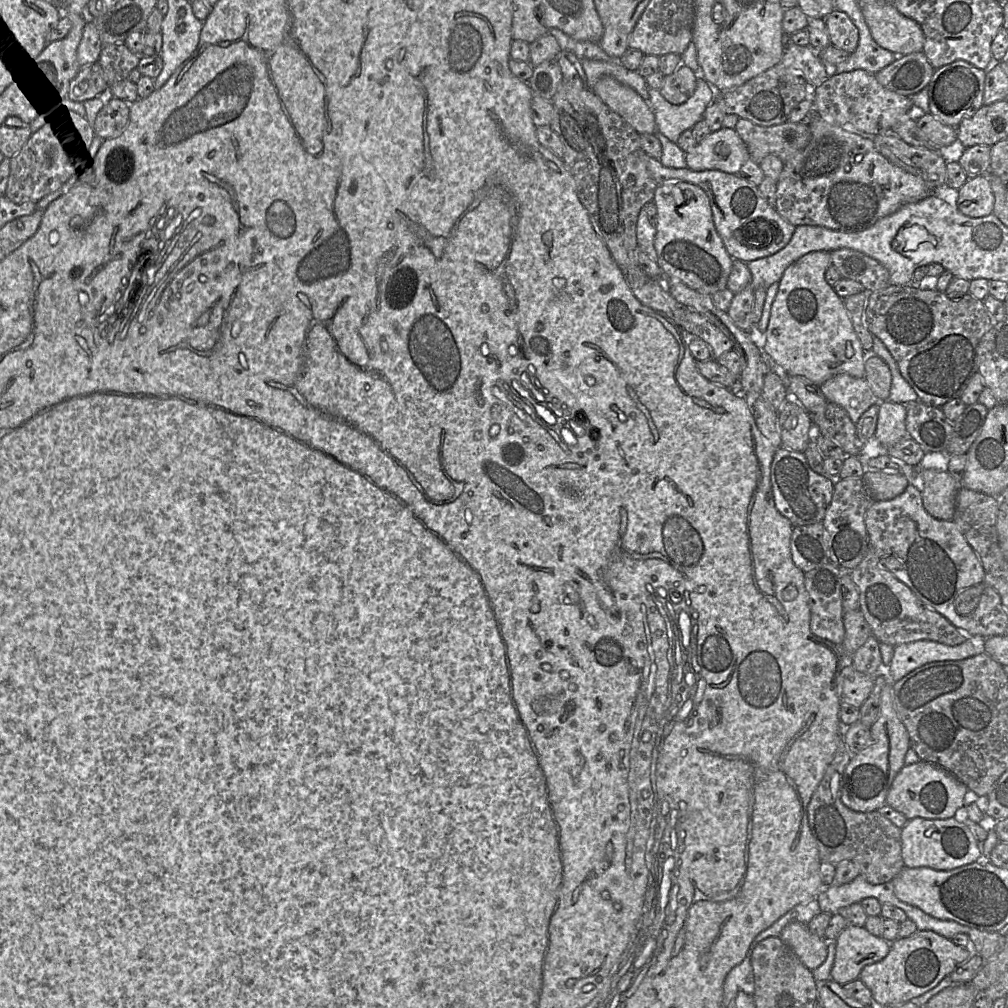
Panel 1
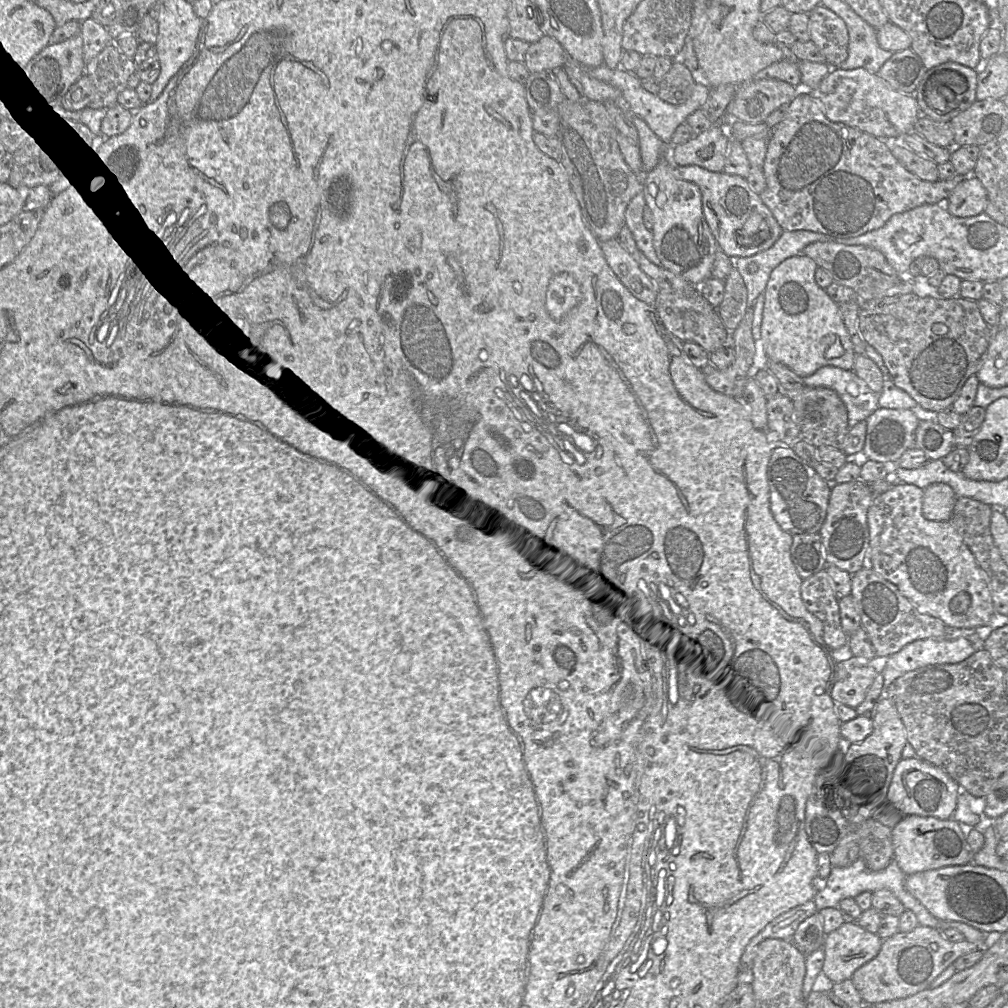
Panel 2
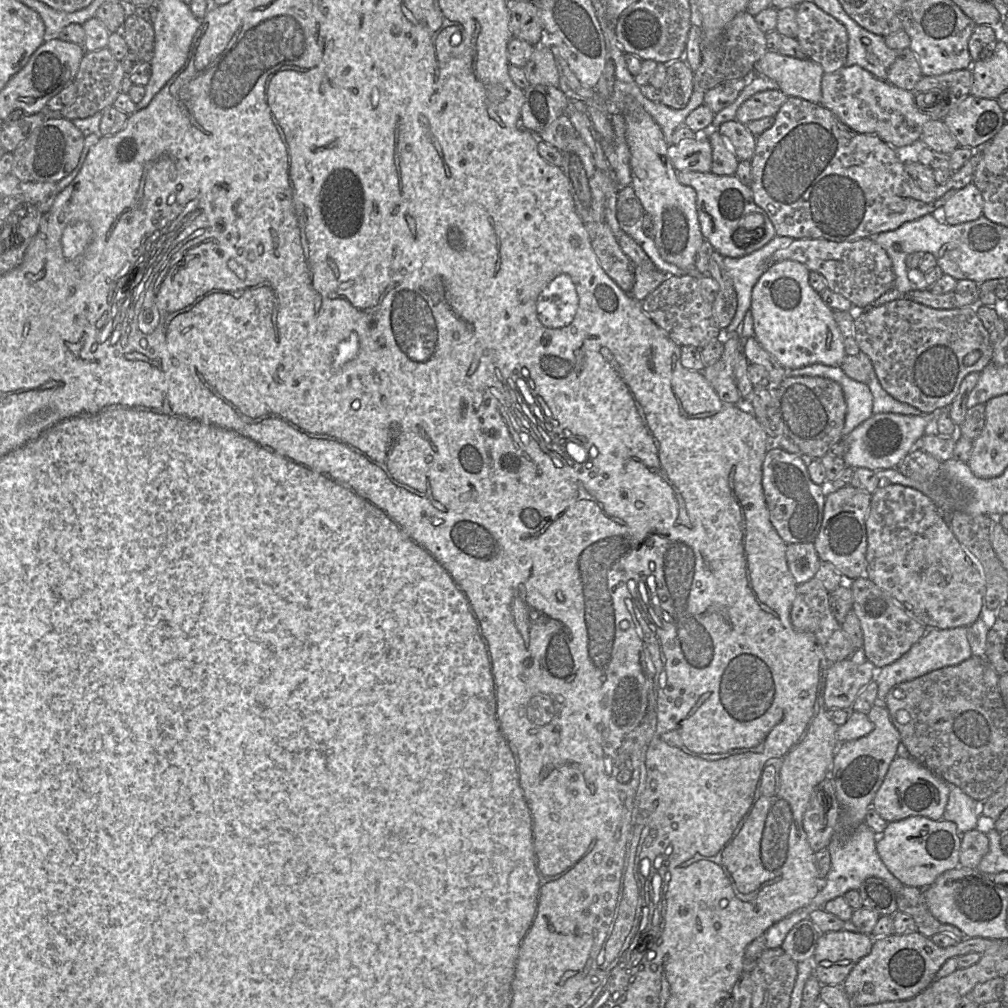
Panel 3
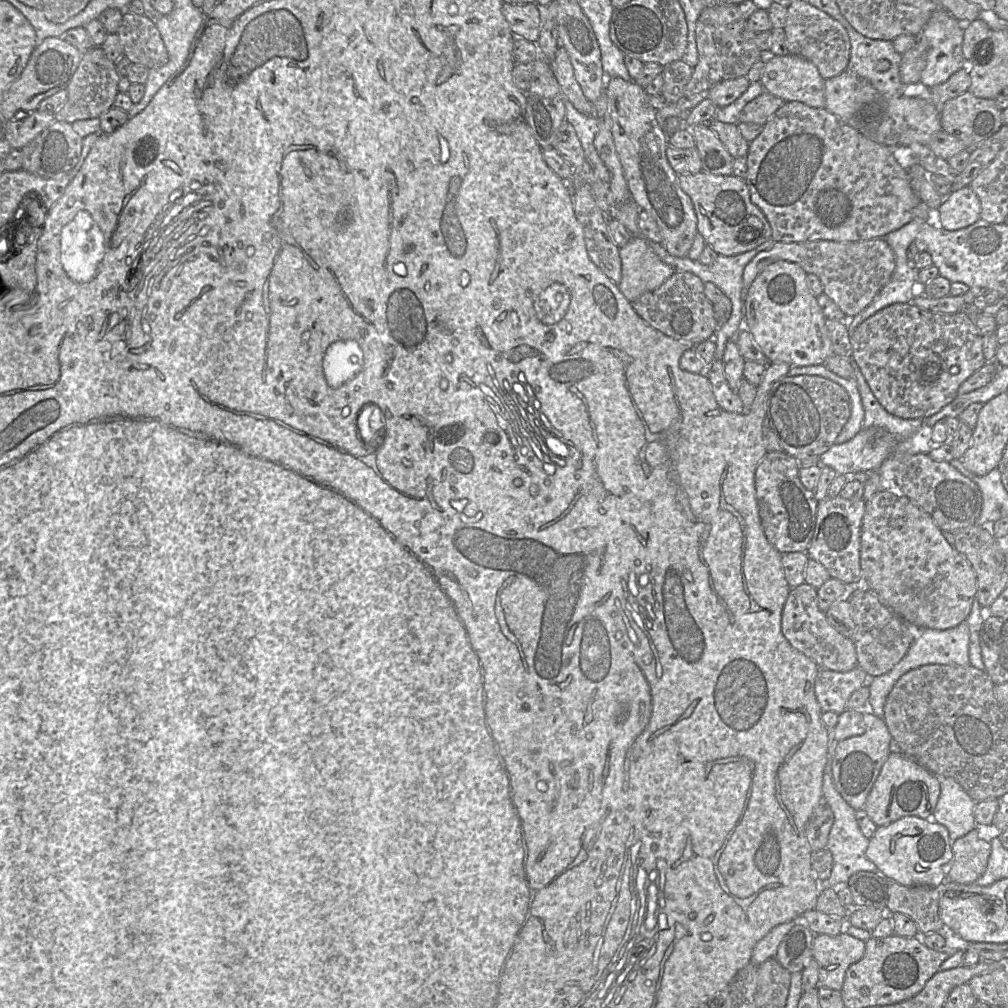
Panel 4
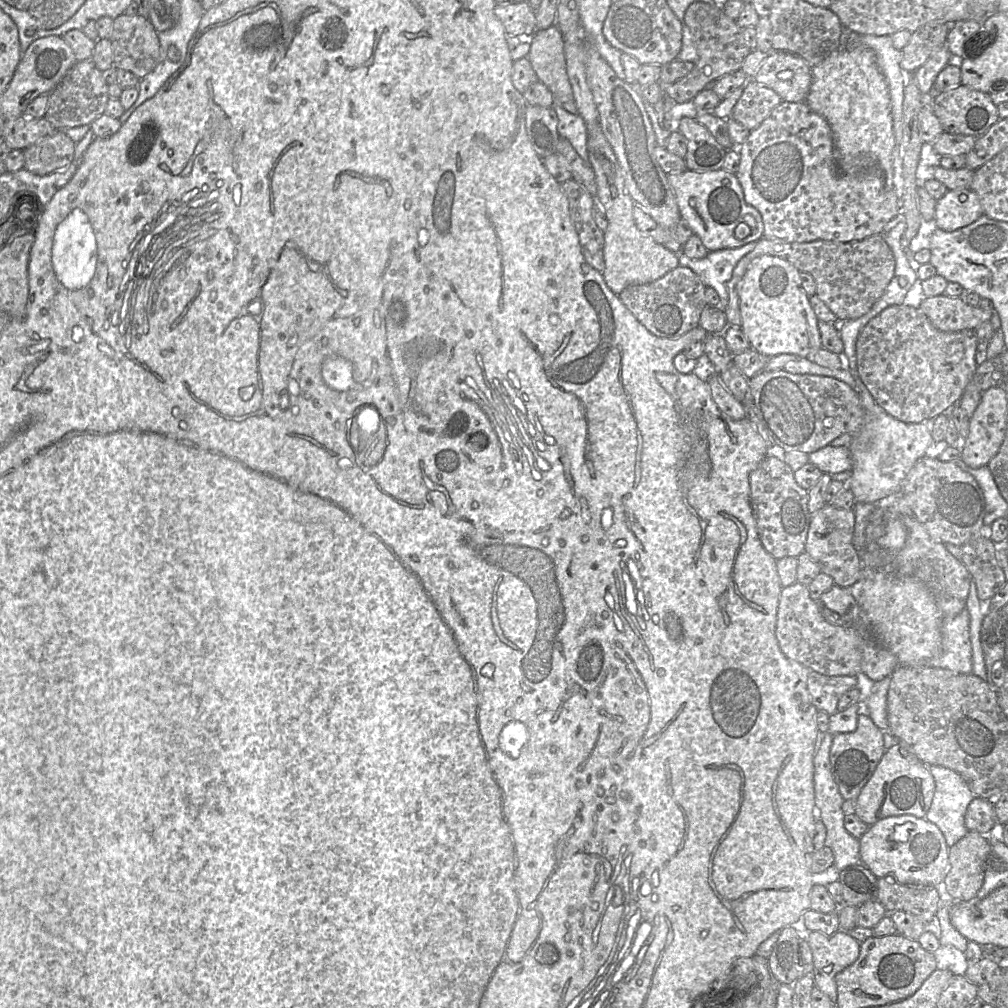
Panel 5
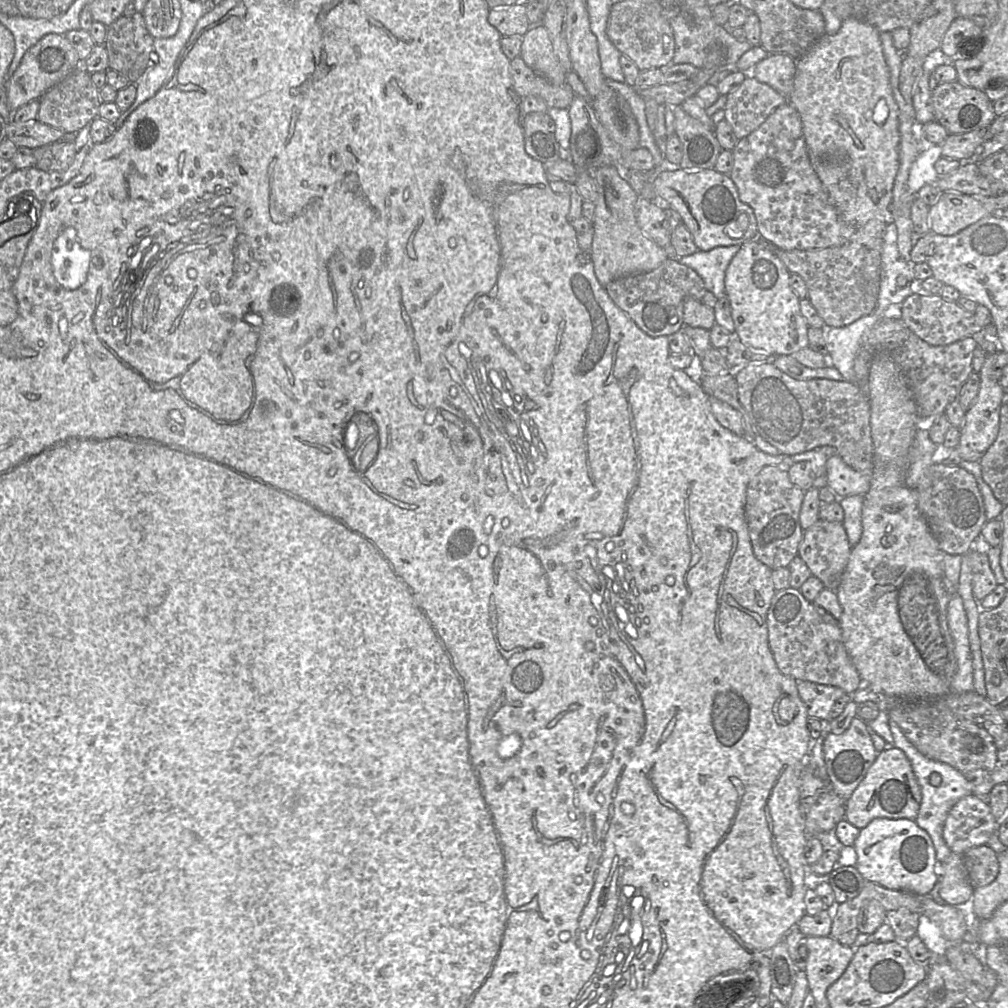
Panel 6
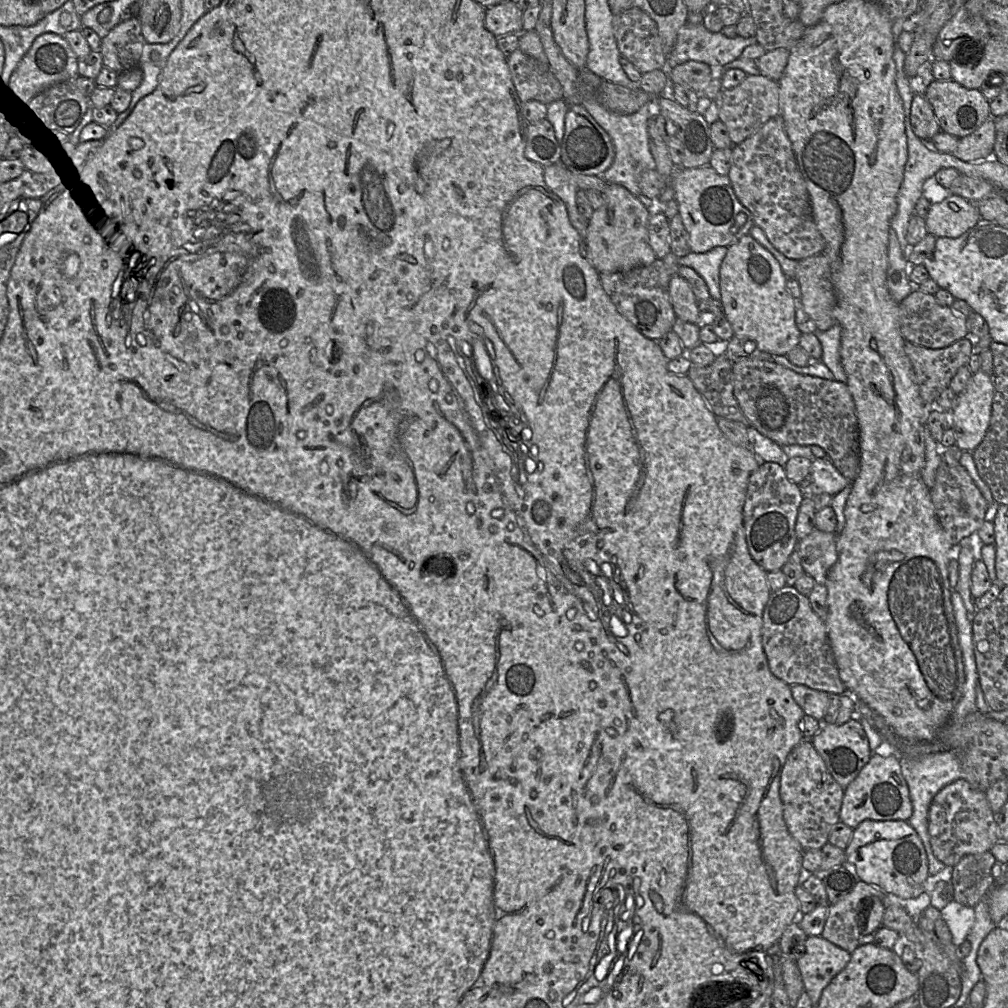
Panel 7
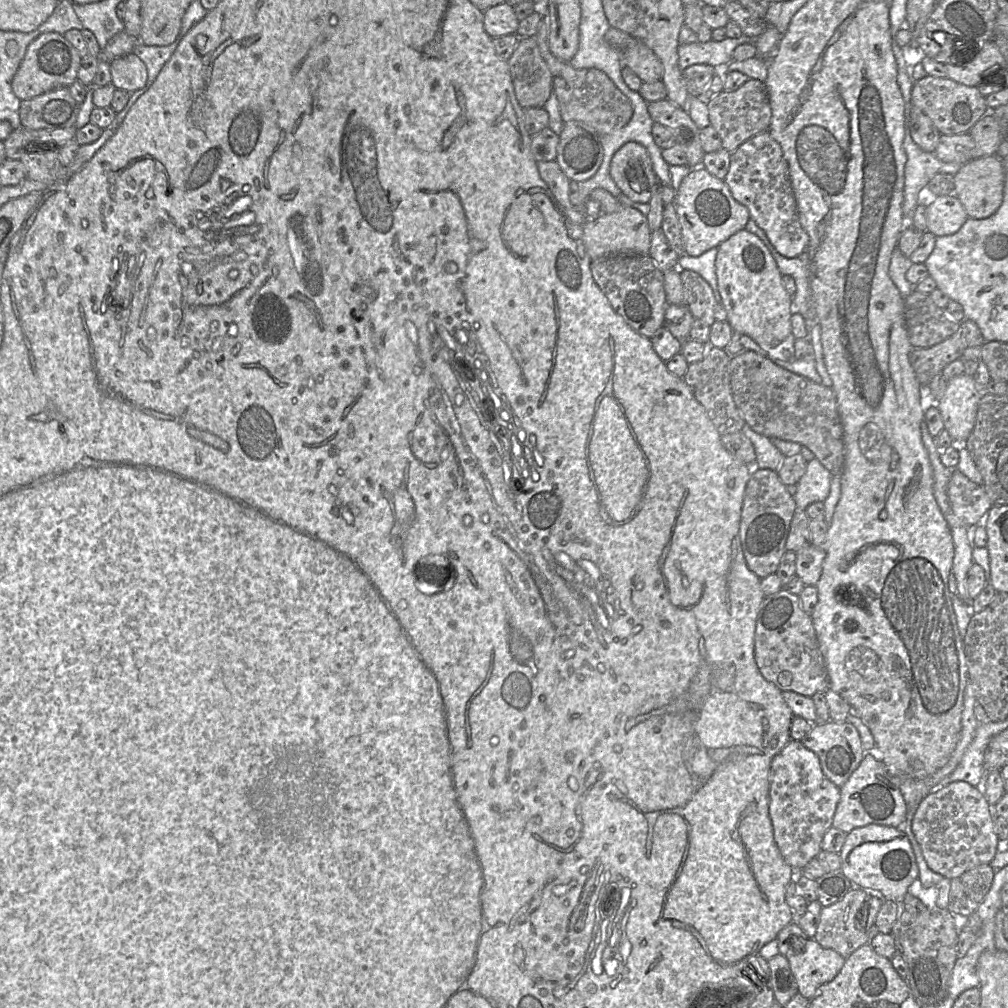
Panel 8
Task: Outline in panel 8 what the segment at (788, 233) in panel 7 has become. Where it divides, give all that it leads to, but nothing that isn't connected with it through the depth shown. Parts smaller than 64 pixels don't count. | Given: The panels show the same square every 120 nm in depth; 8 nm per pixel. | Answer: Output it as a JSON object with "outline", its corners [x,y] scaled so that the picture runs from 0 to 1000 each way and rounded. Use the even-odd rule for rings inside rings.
{"outline":[[[762,130],[736,142],[724,154],[724,165],[717,180],[726,195],[743,209],[744,217],[760,232],[770,249],[780,256],[794,255],[803,234],[794,222],[782,163],[774,144]]]}

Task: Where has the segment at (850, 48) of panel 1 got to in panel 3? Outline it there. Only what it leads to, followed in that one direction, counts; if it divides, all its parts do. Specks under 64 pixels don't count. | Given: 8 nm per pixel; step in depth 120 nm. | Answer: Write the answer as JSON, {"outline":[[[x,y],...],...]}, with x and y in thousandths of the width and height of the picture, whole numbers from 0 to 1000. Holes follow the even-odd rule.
{"outline":[[[797,1],[790,6],[791,35],[801,58],[813,63],[818,72],[825,72],[838,65],[841,54],[841,33],[839,27],[826,16],[813,9],[806,1]]]}

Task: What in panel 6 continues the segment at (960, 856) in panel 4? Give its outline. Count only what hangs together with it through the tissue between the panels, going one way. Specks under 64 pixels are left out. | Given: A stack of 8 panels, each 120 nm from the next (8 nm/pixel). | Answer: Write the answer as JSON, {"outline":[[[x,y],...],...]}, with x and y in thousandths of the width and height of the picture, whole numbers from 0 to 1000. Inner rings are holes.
{"outline":[[[944,846],[936,856],[936,869],[932,871],[932,888],[940,898],[950,898],[964,892],[963,879],[956,857],[956,849]]]}

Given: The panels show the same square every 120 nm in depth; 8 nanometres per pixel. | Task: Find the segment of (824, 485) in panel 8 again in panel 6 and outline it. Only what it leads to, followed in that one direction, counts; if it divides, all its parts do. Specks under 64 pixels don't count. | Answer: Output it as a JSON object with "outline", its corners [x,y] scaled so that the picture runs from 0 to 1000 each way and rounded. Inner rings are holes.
{"outline":[[[830,450],[821,453],[818,468],[819,480],[831,494],[844,491],[858,492],[863,484],[864,474],[863,466],[849,467]]]}

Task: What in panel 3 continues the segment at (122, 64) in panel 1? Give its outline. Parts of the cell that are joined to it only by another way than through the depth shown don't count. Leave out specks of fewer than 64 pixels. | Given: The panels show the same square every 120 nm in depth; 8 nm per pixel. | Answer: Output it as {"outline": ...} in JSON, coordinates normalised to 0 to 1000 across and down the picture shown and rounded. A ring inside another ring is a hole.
{"outline":[[[105,47],[96,51],[84,52],[73,78],[76,86],[74,99],[60,110],[61,116],[73,119],[84,118],[112,105],[120,92],[121,78],[124,75],[120,61],[116,60]]]}

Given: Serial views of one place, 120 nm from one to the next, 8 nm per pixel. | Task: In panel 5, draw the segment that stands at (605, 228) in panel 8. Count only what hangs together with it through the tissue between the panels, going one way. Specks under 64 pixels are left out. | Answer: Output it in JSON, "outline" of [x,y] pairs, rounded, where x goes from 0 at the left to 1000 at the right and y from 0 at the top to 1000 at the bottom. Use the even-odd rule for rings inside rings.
{"outline":[[[594,119],[583,135],[582,149],[583,162],[588,168],[592,184],[591,197],[598,204],[603,218],[599,229],[600,267],[597,273],[602,284],[613,294],[625,283],[642,282],[656,276],[674,264],[673,254],[632,226],[628,216],[630,200],[621,189],[616,166],[596,129]]]}

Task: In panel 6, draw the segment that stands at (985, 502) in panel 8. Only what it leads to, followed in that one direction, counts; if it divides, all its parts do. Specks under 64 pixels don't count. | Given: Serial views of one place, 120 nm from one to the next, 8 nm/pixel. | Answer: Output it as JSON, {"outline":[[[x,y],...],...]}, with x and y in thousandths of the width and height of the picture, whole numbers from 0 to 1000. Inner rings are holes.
{"outline":[[[924,459],[909,483],[911,504],[932,545],[938,550],[957,551],[978,518],[973,489],[966,472],[950,461]]]}

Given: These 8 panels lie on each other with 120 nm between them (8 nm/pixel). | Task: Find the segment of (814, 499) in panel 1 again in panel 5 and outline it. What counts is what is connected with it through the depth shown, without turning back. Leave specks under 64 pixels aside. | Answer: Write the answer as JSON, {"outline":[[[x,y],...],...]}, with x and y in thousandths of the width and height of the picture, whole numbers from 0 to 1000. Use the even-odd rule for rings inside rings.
{"outline":[[[760,451],[744,470],[744,498],[749,513],[754,537],[759,546],[770,556],[778,553],[792,553],[798,548],[805,511],[802,506],[803,488],[791,480],[788,468],[777,456]]]}

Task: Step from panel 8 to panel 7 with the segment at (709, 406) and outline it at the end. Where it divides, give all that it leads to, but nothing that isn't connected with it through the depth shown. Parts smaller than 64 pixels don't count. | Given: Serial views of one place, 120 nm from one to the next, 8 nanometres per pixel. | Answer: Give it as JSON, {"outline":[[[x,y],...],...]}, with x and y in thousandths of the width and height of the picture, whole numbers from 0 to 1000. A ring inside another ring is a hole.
{"outline":[[[715,351],[703,363],[686,362],[682,373],[709,414],[734,419],[741,425],[743,418],[727,390],[726,362],[719,351]]]}

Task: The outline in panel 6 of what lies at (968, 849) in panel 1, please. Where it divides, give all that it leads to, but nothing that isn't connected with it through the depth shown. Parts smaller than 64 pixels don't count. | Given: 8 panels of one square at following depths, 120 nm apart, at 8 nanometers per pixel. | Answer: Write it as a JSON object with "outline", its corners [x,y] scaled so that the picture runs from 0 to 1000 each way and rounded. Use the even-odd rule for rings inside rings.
{"outline":[[[866,813],[853,823],[846,841],[850,847],[849,861],[857,872],[878,881],[919,888],[931,874],[927,864],[929,849],[925,833],[907,813]]]}

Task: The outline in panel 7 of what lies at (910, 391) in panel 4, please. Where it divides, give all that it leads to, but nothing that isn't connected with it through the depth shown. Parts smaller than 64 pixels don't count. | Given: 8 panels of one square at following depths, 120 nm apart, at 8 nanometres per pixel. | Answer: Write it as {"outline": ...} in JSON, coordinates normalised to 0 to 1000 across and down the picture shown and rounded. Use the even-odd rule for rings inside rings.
{"outline":[[[960,332],[943,342],[924,346],[898,338],[897,347],[909,372],[913,394],[920,404],[928,404],[934,389],[964,351],[965,334]]]}

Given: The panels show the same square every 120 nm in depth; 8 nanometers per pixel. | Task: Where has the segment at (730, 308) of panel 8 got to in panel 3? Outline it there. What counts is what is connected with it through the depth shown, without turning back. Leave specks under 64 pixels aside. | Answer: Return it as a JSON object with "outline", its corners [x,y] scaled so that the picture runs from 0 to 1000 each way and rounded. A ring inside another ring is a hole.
{"outline":[[[790,259],[766,262],[746,287],[748,335],[781,368],[807,361],[833,364],[839,353],[834,329],[824,308],[803,282],[802,266]]]}

